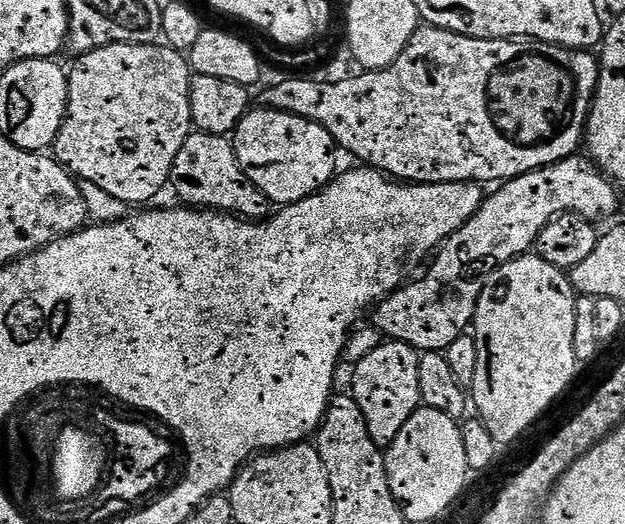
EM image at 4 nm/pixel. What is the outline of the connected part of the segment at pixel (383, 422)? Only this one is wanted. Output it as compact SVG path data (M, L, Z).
M385 342L354 364L356 373L352 376L350 392L366 418L370 434L381 446L391 445L402 426L406 426L408 419L421 407L420 357L421 353L409 344Z

